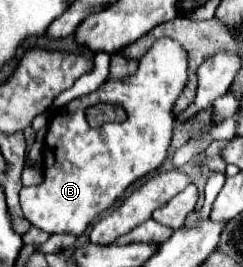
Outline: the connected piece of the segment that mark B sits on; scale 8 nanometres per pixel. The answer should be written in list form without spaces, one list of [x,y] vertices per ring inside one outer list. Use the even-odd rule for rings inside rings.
[[[163,37],[153,43],[153,47],[141,57],[139,69],[133,75],[125,75],[121,79],[105,81],[99,89],[73,99],[65,107],[61,107],[49,123],[43,147],[43,181],[35,187],[21,189],[21,209],[29,223],[47,231],[47,233],[71,233],[75,237],[83,235],[89,223],[93,223],[103,211],[107,211],[125,189],[137,179],[153,173],[161,167],[167,157],[167,149],[173,135],[173,105],[185,89],[189,69],[189,55],[183,45],[175,39]],[[99,103],[121,105],[127,113],[127,121],[123,123],[103,123],[101,127],[91,127],[87,123],[85,111]]]

